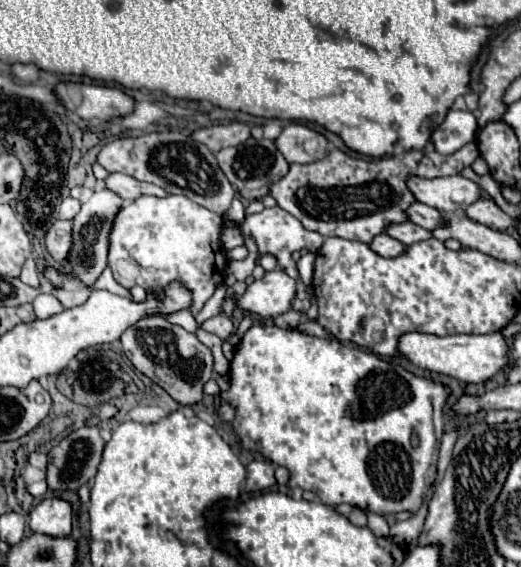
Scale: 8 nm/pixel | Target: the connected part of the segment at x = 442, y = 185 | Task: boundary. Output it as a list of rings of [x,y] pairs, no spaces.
[[[460,174],[448,178],[432,178],[432,180],[410,178],[408,186],[418,202],[434,206],[444,214],[464,210],[482,196],[480,186]]]

